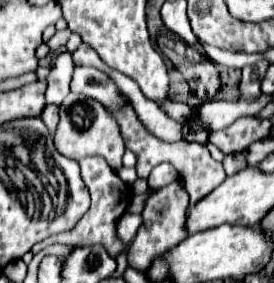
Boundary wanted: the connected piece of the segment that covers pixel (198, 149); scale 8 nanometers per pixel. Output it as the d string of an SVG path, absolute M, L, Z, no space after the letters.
M128 106L128 110L124 110L124 114L112 114L120 126L124 144L128 150L132 150L138 158L136 162L136 172L140 178L148 178L148 174L152 172L152 168L160 162L170 162L176 170L178 170L178 178L184 182L188 194L190 194L190 202L198 202L200 198L204 198L208 192L212 192L218 184L224 182L226 174L220 162L216 162L210 154L208 148L202 144L194 144L194 142L164 142L160 138L156 138L154 134L150 134L150 130L144 128L144 124L140 122L138 114L134 112L132 106Z

